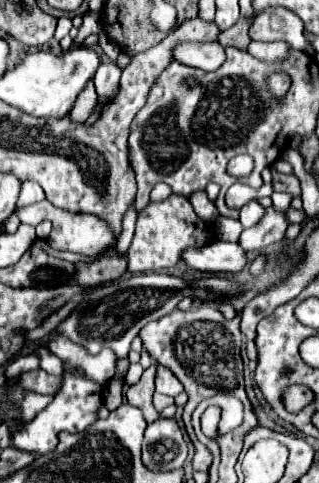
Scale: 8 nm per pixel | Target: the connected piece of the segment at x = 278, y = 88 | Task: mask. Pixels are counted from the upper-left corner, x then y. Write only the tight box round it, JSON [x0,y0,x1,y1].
[267,72,290,98]

